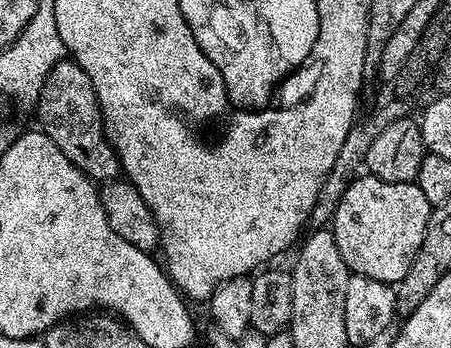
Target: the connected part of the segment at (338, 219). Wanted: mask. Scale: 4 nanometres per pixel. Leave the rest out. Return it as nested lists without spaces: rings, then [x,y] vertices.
[[[361,175],[350,180],[343,198],[339,198],[339,206],[331,221],[335,246],[339,246],[339,254],[343,254],[343,262],[352,275],[375,278],[395,286],[403,274],[411,270],[411,262],[415,262],[415,254],[419,254],[419,246],[423,246],[423,230],[427,230],[431,206],[427,194],[423,194],[416,182],[387,182],[378,176]]]

